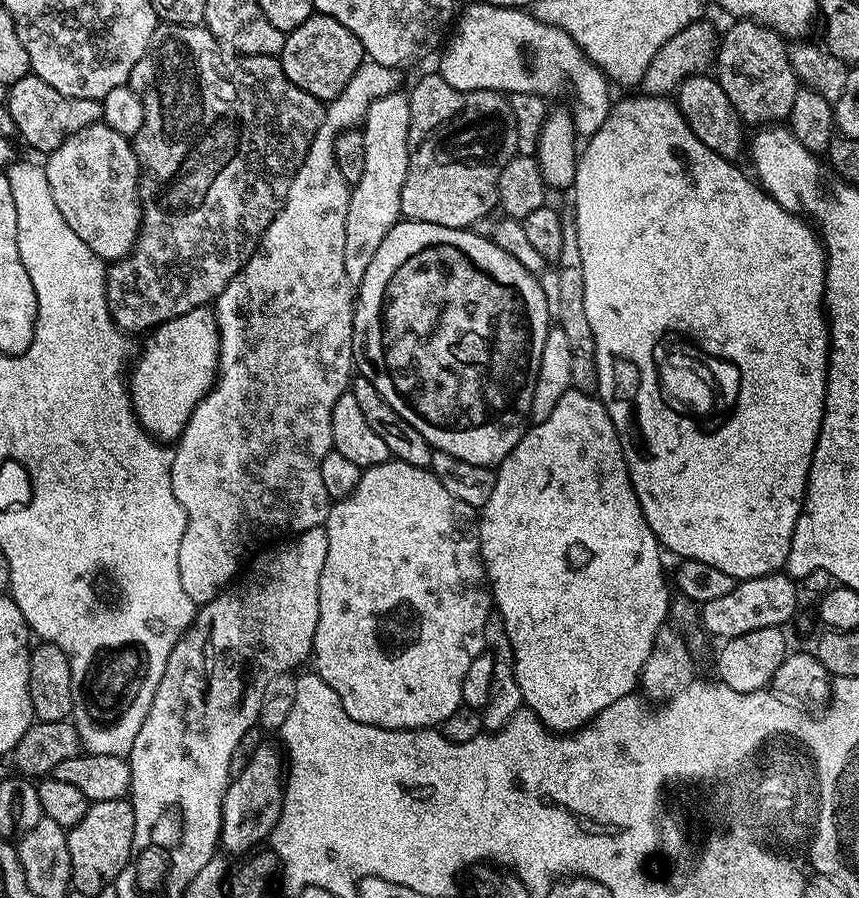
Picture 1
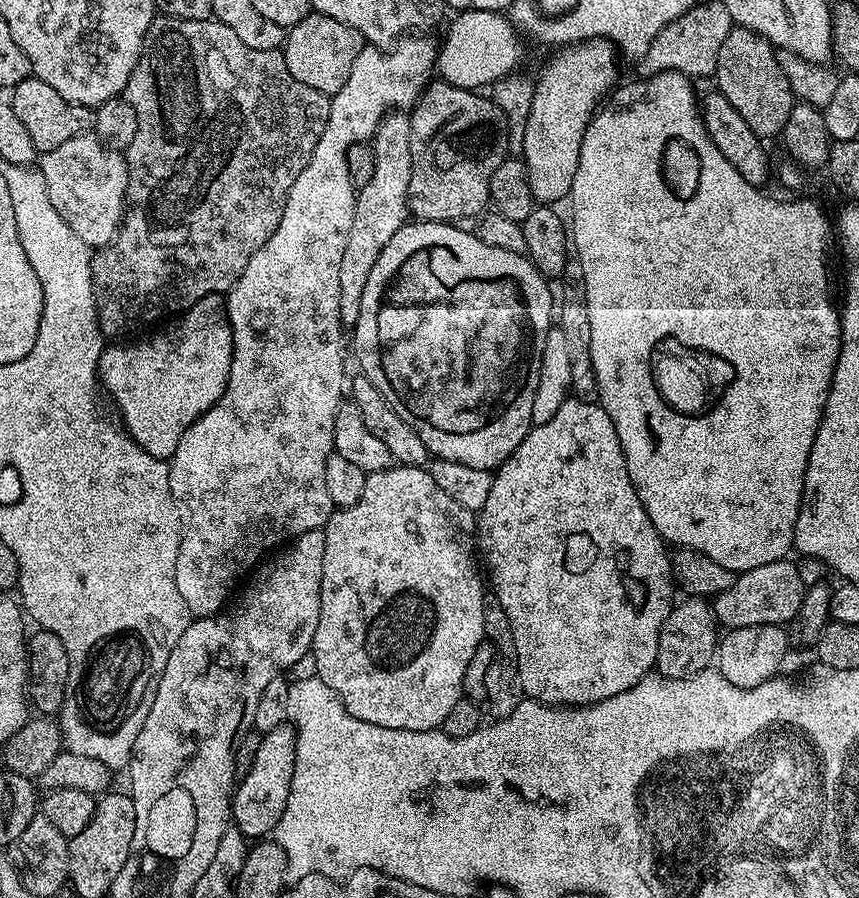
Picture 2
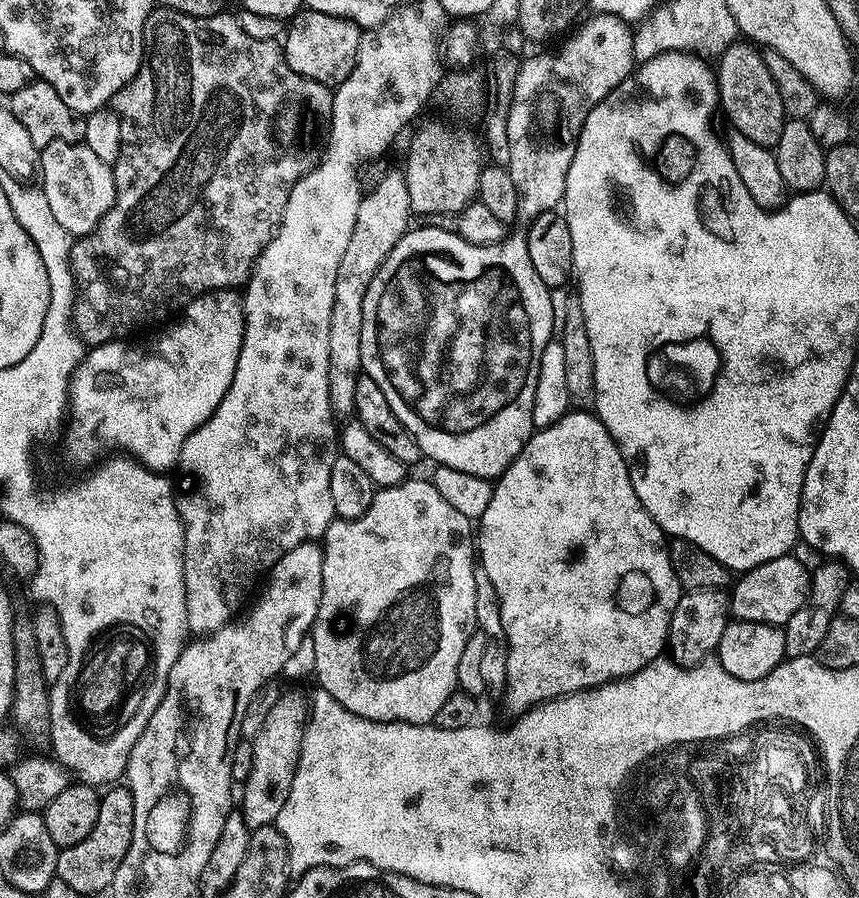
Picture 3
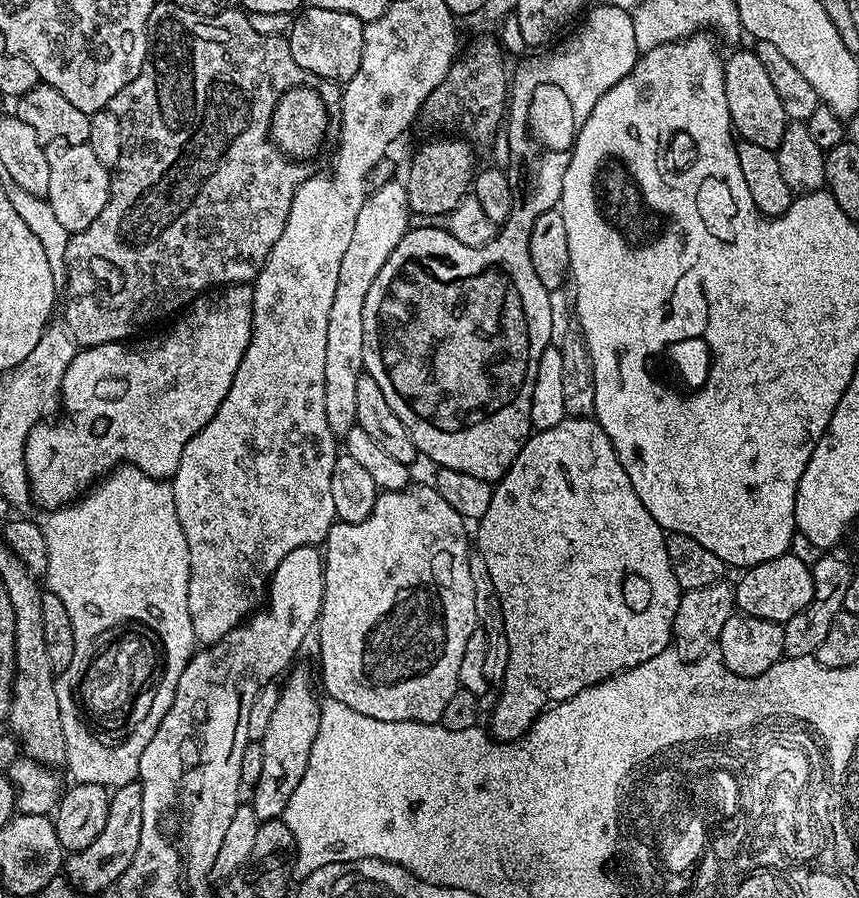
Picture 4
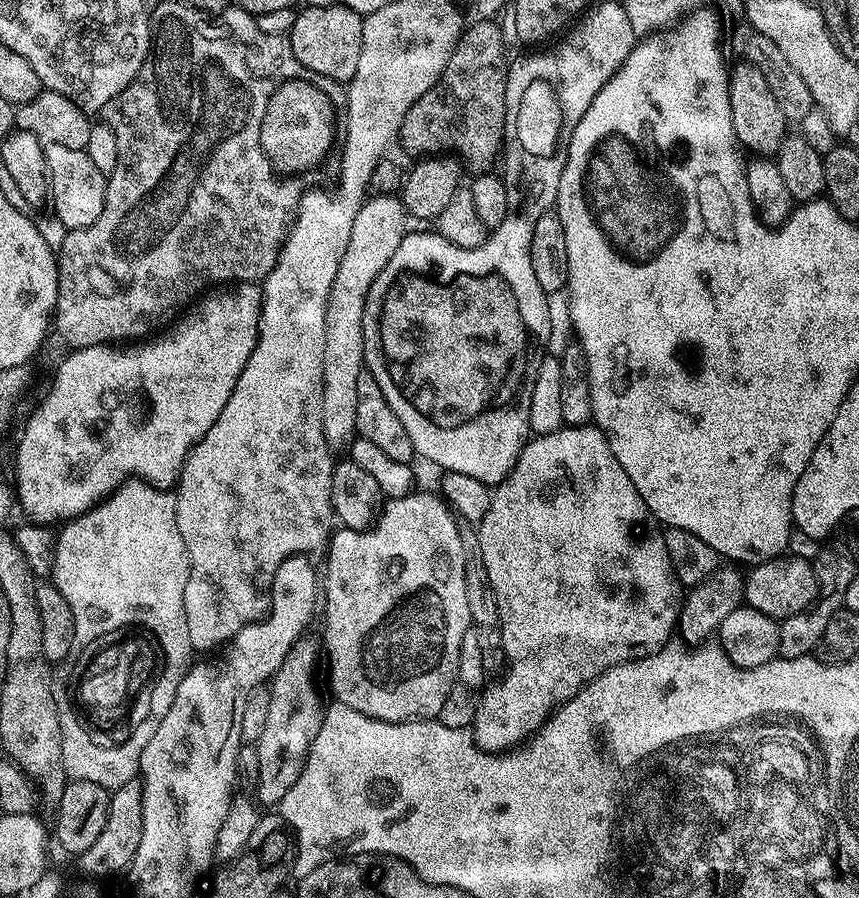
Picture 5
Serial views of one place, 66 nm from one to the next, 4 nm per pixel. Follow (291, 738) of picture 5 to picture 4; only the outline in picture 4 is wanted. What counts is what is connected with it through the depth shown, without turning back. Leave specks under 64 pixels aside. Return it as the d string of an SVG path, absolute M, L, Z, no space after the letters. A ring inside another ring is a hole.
M292 680L280 688L274 714L270 714L270 726L258 742L260 745L260 777L256 787L251 789L250 807L256 813L257 821L274 820L283 817L286 802L294 794L294 786L302 778L308 765L310 746L318 732L320 721L320 700L312 693L312 684L308 680Z

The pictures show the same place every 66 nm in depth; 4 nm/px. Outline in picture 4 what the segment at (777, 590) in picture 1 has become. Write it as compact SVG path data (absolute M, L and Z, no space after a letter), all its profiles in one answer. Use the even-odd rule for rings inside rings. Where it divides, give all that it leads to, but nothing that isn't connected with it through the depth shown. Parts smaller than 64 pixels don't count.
M791 554L770 558L756 564L743 573L740 581L735 581L736 606L745 616L766 618L775 624L786 623L794 614L806 610L814 598L814 578L811 567L800 562Z

